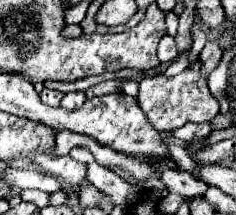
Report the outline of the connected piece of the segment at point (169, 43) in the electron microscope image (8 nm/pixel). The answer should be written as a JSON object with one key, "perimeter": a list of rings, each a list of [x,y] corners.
{"perimeter":[[[169,34],[163,36],[159,42],[159,60],[161,62],[173,62],[177,56],[179,56],[179,50],[177,50],[175,38]]]}

